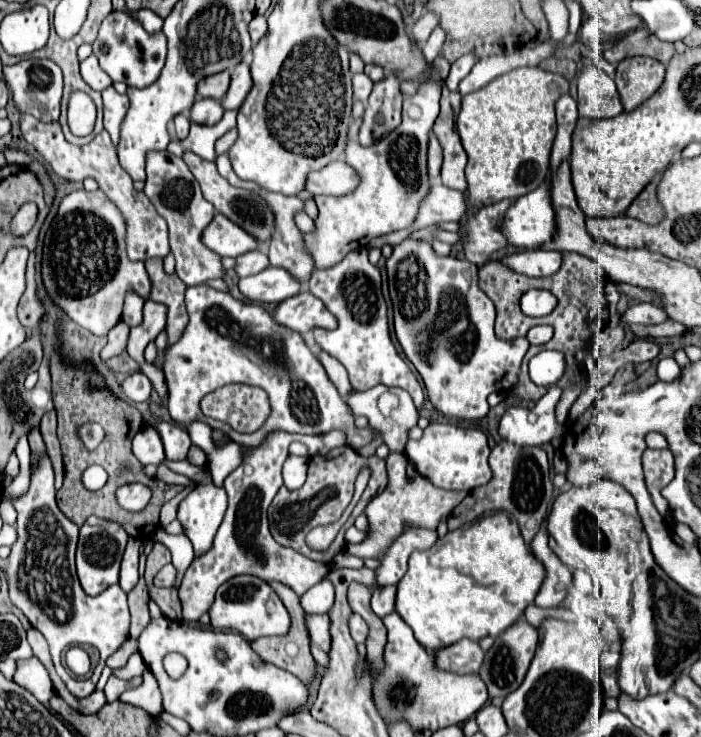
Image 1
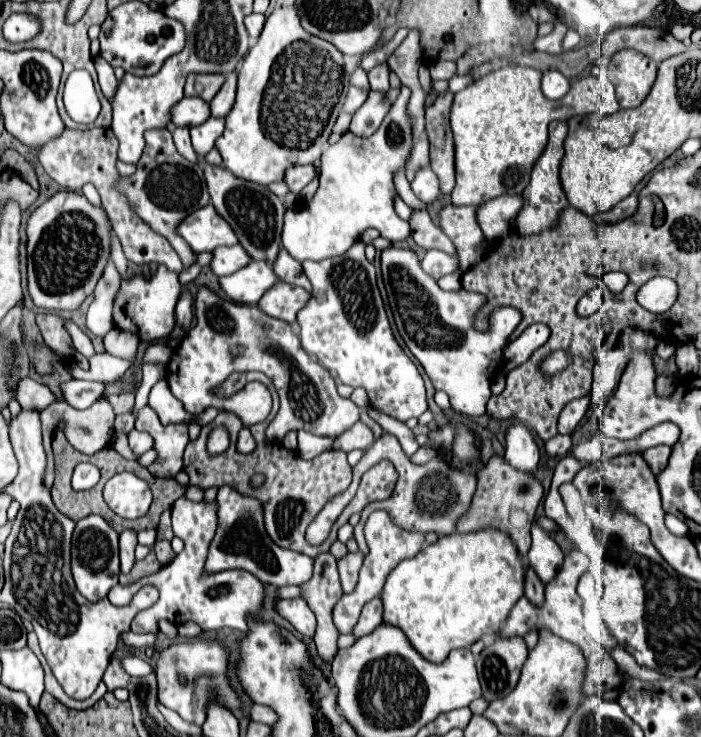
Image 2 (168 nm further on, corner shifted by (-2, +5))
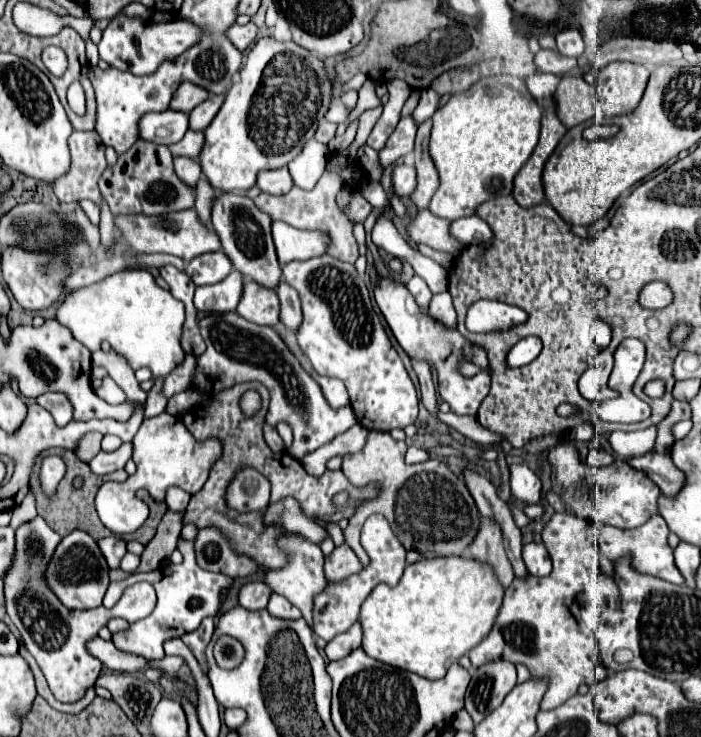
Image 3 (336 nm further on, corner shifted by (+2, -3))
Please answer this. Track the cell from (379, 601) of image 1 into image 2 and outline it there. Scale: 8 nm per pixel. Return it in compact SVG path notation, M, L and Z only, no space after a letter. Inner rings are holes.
M379 597L365 603L365 607L361 611L361 617L359 617L357 625L353 627L353 637L359 639L363 635L369 635L375 627L381 625L381 615L383 615L383 609L381 609L381 599Z

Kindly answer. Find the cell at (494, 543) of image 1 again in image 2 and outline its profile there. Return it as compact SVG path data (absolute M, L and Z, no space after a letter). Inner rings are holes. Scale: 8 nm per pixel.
M485 529L475 533L453 533L441 537L433 545L425 545L415 557L401 561L385 581L381 591L383 603L383 623L399 627L409 639L411 647L431 663L441 663L447 659L449 651L459 647L469 647L483 635L499 633L509 617L511 607L523 595L525 583L525 563L521 561L513 541L507 533L497 529Z

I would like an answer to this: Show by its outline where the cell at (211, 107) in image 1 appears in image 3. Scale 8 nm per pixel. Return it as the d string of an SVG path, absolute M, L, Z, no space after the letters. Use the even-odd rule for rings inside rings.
M167 109L165 113L149 113L143 115L139 131L141 139L161 145L175 145L189 131L189 115L171 109Z

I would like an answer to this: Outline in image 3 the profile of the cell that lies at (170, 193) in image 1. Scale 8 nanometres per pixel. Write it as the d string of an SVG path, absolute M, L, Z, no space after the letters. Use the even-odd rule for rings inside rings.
M139 139L125 155L119 155L117 165L105 169L99 189L113 215L165 215L195 205L195 187L189 187L177 177L169 147L145 139Z

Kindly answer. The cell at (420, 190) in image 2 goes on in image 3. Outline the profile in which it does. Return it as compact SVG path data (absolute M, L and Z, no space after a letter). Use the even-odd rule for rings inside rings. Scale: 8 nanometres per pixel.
M397 165L393 171L393 181L395 181L395 189L401 197L411 197L411 193L417 187L417 173L413 165Z

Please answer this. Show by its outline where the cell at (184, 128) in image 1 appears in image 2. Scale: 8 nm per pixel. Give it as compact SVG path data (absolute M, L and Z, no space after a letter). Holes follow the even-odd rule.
M177 127L173 131L173 141L175 141L177 151L181 155L185 155L185 159L189 159L191 163L199 163L199 155L191 147L191 139L189 139L189 129L187 127Z

